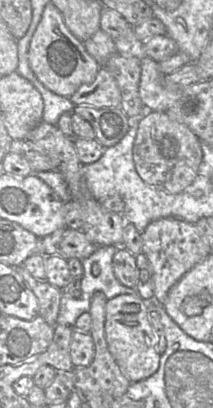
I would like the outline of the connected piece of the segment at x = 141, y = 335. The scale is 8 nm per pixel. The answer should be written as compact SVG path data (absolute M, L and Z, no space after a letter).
M118 295L108 299L105 313L107 346L123 375L131 383L152 376L159 368L161 353L157 350L158 336L150 324L144 300L140 296Z

